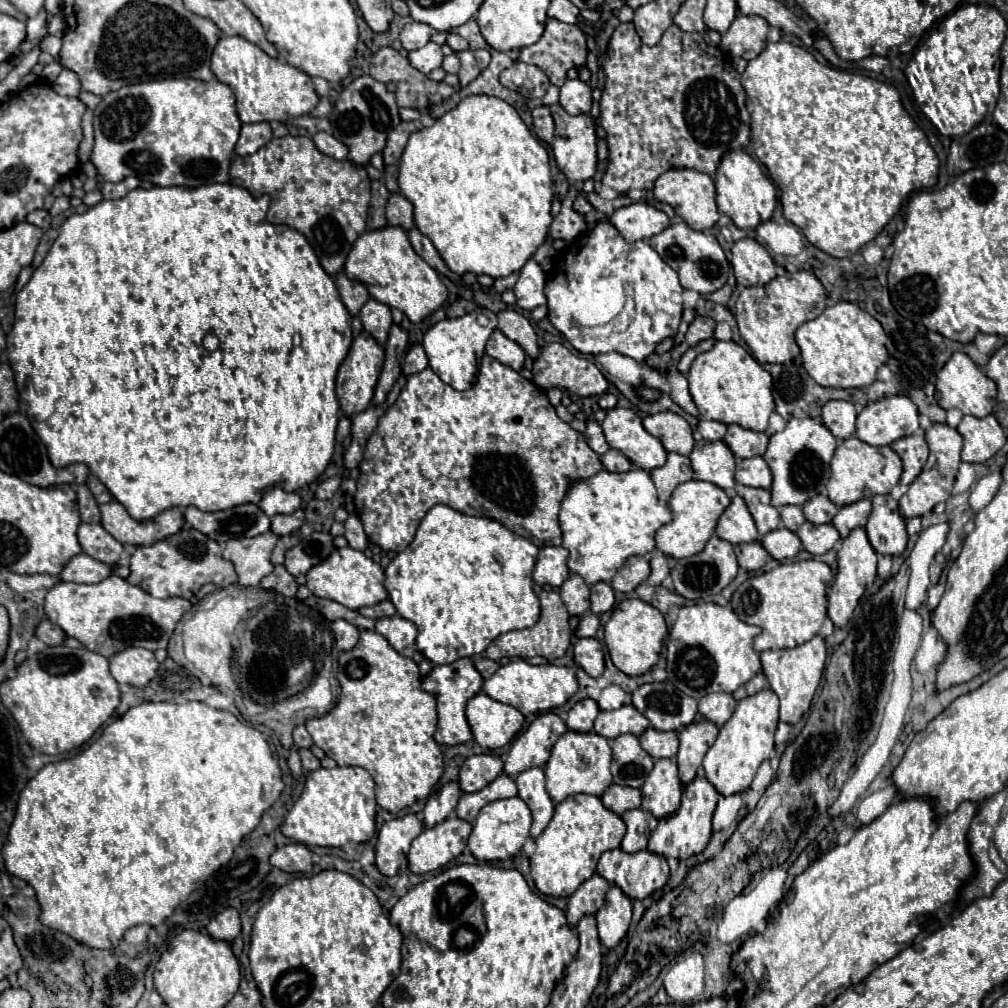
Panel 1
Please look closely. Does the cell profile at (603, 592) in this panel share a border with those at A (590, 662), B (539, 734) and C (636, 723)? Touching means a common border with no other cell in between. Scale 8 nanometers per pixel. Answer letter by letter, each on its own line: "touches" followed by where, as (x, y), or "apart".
A: apart
B: apart
C: apart

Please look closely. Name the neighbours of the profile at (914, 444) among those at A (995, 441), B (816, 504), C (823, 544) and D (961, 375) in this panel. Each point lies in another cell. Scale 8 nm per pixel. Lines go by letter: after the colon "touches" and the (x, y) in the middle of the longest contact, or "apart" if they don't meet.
A: apart
B: apart
C: apart
D: apart

